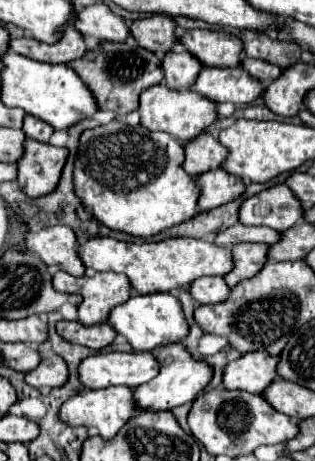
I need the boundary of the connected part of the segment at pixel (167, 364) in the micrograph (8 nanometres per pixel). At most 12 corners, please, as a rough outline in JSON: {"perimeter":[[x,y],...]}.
{"perimeter":[[183,344],[153,350],[161,372],[139,408],[171,410],[209,386],[213,368]]}

